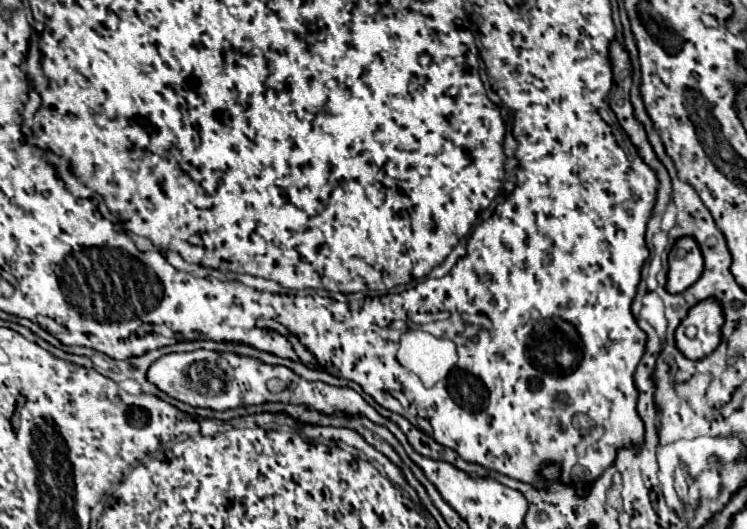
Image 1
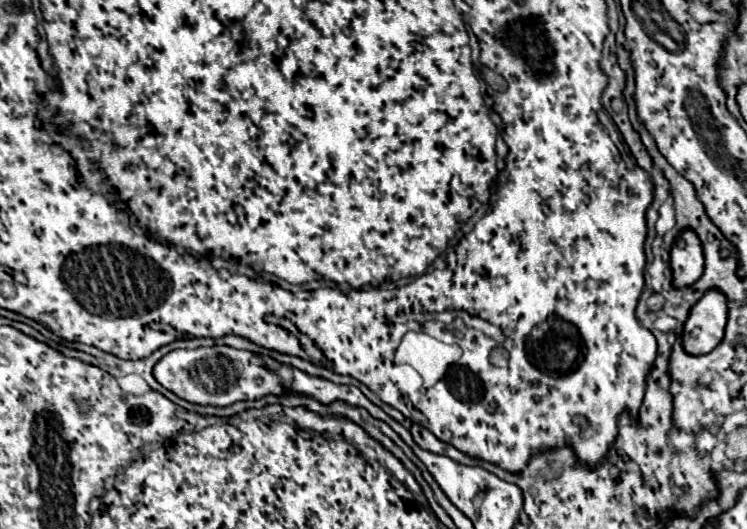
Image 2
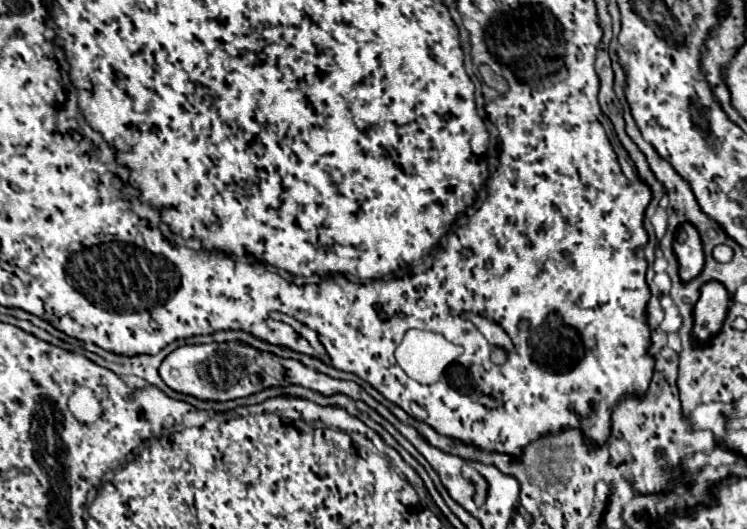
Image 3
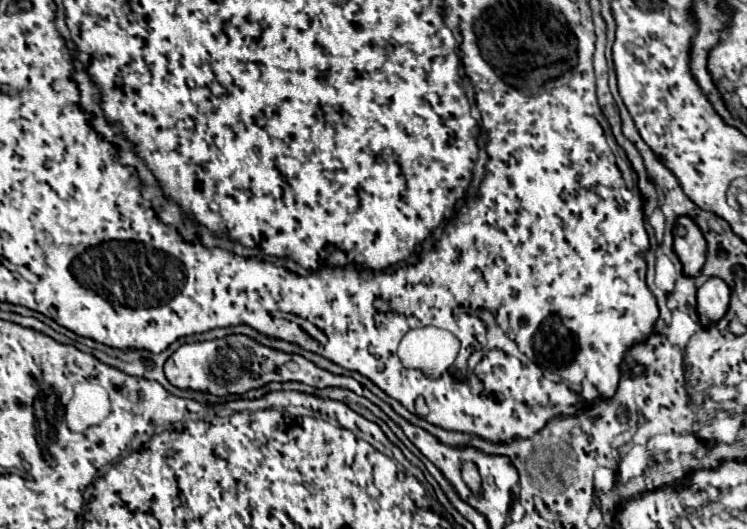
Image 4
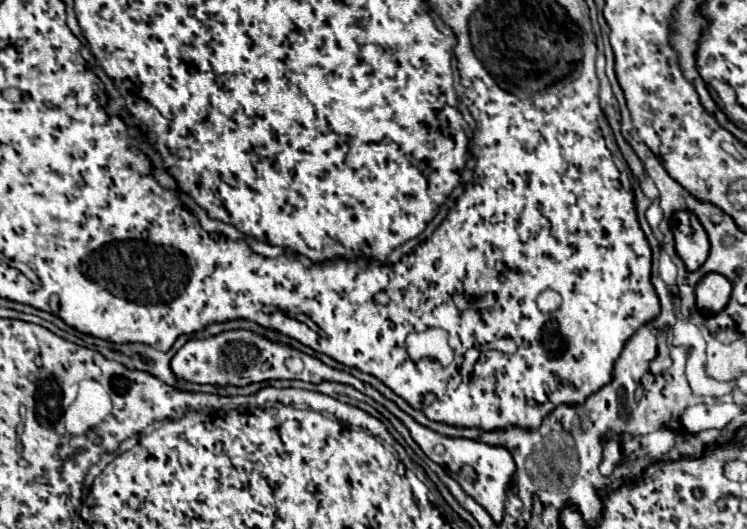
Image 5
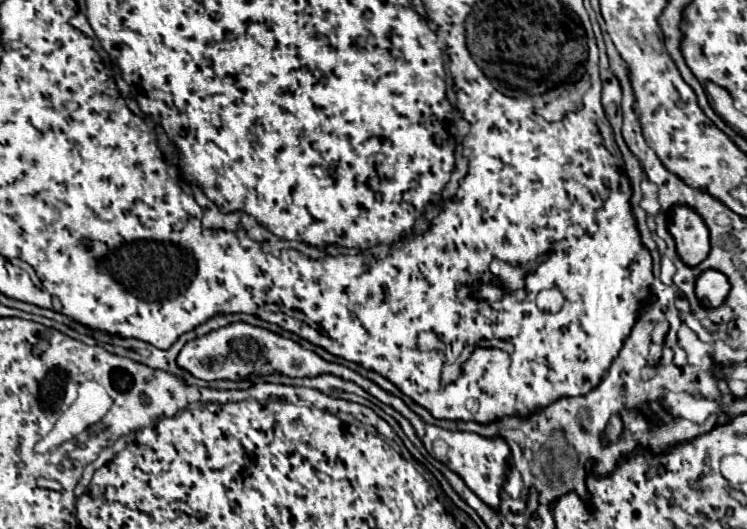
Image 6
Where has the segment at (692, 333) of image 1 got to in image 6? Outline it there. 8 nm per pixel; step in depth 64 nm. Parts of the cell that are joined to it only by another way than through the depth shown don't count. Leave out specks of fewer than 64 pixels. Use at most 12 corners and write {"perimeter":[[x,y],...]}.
{"perimeter":[[704,270],[696,296],[706,308],[720,306],[730,284],[722,272]]}

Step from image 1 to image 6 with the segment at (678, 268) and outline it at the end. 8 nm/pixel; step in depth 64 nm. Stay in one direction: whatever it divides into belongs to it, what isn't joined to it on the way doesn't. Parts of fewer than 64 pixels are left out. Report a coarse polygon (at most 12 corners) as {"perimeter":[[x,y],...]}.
{"perimeter":[[688,206],[668,210],[668,232],[684,264],[710,252],[710,232]]}

